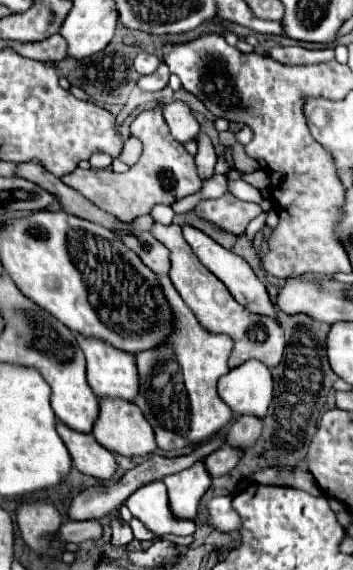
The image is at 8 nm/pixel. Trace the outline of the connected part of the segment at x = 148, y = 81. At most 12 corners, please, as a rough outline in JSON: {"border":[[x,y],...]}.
{"border":[[162,62],[154,74],[140,76],[138,88],[158,92],[168,84],[170,70]]}

